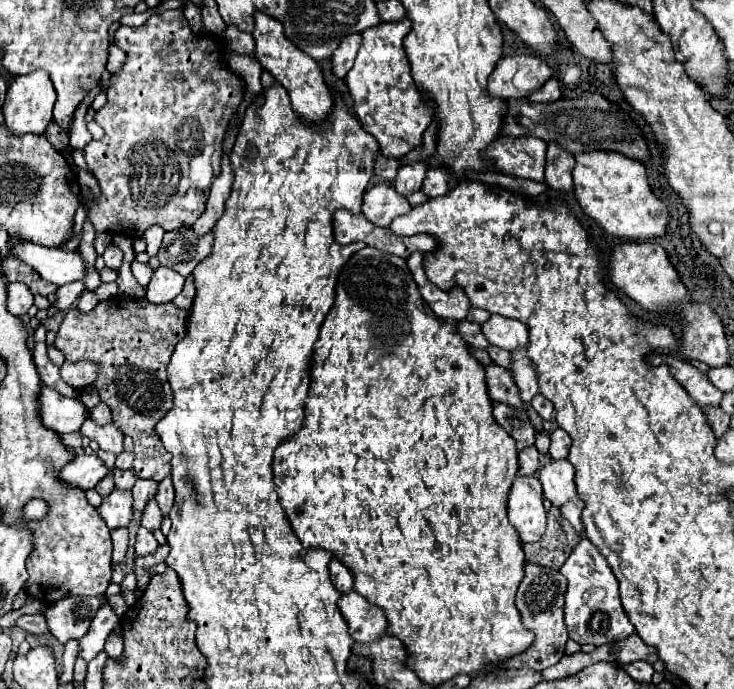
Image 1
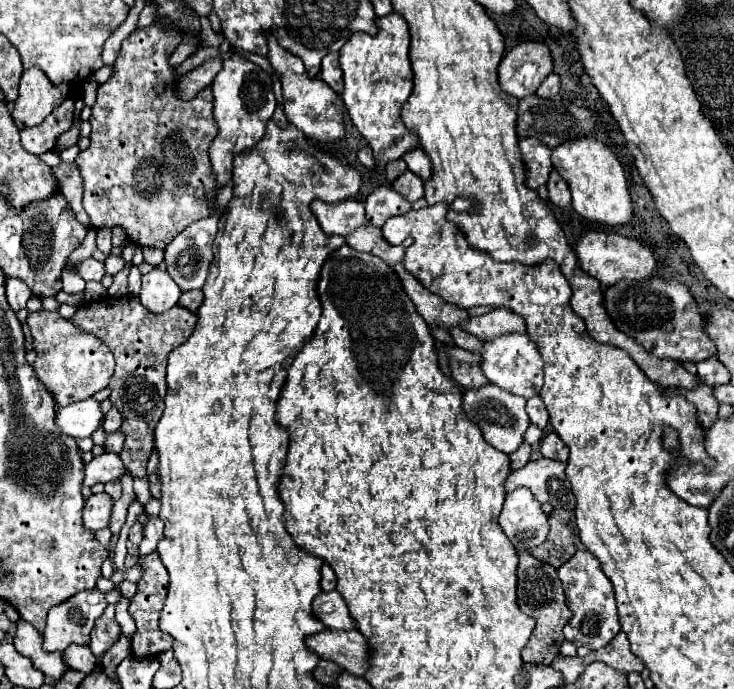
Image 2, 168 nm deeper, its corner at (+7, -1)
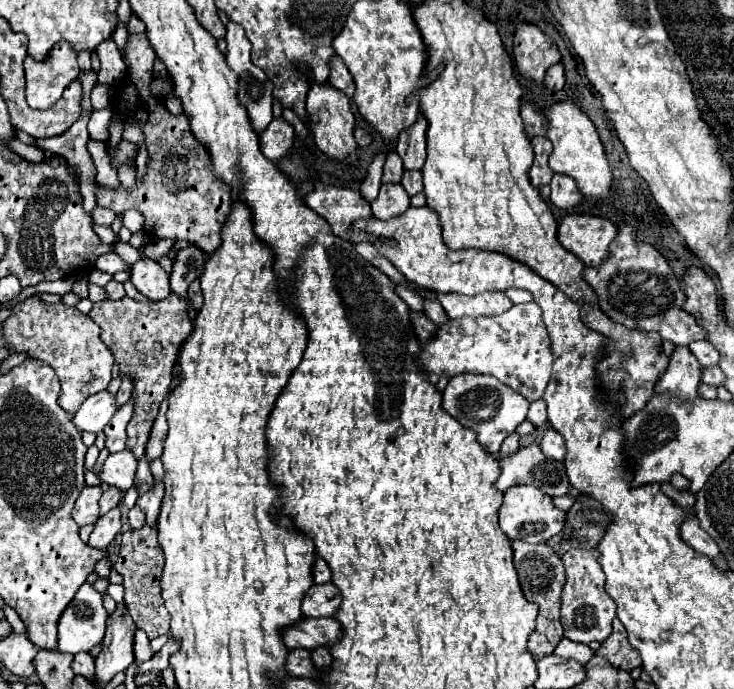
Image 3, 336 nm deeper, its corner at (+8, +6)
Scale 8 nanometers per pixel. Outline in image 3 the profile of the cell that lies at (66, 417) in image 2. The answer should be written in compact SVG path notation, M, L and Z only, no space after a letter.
M105 389L105 391L99 391L99 393L87 397L81 403L79 411L73 417L73 423L77 425L79 431L99 433L109 423L109 419L115 415L115 411L117 411L115 395Z

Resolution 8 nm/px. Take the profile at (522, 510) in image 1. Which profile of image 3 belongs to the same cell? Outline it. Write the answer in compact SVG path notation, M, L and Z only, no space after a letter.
M515 485L505 493L505 501L499 509L499 525L503 533L511 539L525 543L545 543L553 535L561 533L565 527L565 511L553 505L553 499L533 485Z

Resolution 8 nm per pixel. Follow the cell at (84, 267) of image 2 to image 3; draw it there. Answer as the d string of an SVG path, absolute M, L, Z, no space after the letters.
M105 253L105 257L99 257L97 265L95 265L99 271L105 271L105 273L117 273L117 271L129 271L131 265L127 265L117 253Z

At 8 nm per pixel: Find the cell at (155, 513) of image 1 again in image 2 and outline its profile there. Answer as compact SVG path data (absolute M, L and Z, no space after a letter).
M122 296L122 298L100 298L96 302L88 302L76 310L70 322L84 332L94 334L96 338L104 340L104 344L112 350L116 358L116 370L110 378L108 388L112 390L110 402L122 414L122 432L124 432L124 450L120 458L124 466L134 476L134 492L142 506L152 500L148 490L148 474L146 462L154 450L152 428L156 420L160 420L164 410L164 396L166 396L166 358L168 354L184 344L196 326L198 316L186 308L174 306L162 314L152 314L148 308L140 304L136 296Z

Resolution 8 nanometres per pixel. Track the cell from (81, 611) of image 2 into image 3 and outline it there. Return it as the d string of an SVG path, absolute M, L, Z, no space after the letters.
M89 583L81 585L59 619L59 651L71 655L91 651L103 641L107 617L109 613L103 607L101 593Z

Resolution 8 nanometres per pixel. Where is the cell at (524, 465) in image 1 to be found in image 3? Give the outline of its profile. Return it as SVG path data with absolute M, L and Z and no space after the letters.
M511 433L503 445L501 445L501 451L499 451L499 457L509 457L511 453L515 453L519 449L519 435L517 433Z

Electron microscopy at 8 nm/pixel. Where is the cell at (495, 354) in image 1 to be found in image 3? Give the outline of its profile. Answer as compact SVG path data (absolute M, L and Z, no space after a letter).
M425 301L423 305L425 315L435 323L435 325L443 325L447 321L447 313L445 309L439 305L439 301Z

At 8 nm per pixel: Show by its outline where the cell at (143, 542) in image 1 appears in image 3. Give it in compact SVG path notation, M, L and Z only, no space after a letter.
M135 505L135 507L129 511L129 525L131 525L133 529L141 529L141 527L145 525L145 513L143 513L141 507Z

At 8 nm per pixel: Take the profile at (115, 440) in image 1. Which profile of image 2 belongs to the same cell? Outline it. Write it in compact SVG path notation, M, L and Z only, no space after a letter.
M112 408L108 412L108 416L104 418L104 424L102 426L104 426L104 432L110 434L110 432L116 432L120 428L120 424L122 424L122 416L120 416L120 412L116 408Z

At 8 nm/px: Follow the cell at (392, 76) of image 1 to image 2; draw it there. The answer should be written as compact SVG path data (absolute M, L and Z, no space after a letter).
M392 12L390 16L378 18L378 32L374 36L356 32L340 50L340 68L344 72L344 106L358 128L374 150L378 168L384 168L390 160L402 158L418 146L416 134L410 132L402 118L400 108L412 92L412 70L408 60L410 34L406 20Z

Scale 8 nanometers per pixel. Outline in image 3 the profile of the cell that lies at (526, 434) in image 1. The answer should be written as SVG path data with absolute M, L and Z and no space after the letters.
M467 373L453 377L449 385L443 391L443 409L457 419L463 427L473 429L477 433L479 445L491 453L497 455L503 439L515 431L515 427L525 419L529 403L525 401L523 395L515 393L513 389L507 389L501 381L495 381L495 377L479 375L471 377Z

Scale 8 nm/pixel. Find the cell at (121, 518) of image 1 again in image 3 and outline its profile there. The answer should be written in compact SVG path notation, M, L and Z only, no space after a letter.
M85 487L81 495L75 501L73 507L73 519L77 525L91 525L99 517L99 497L101 497L101 487Z

